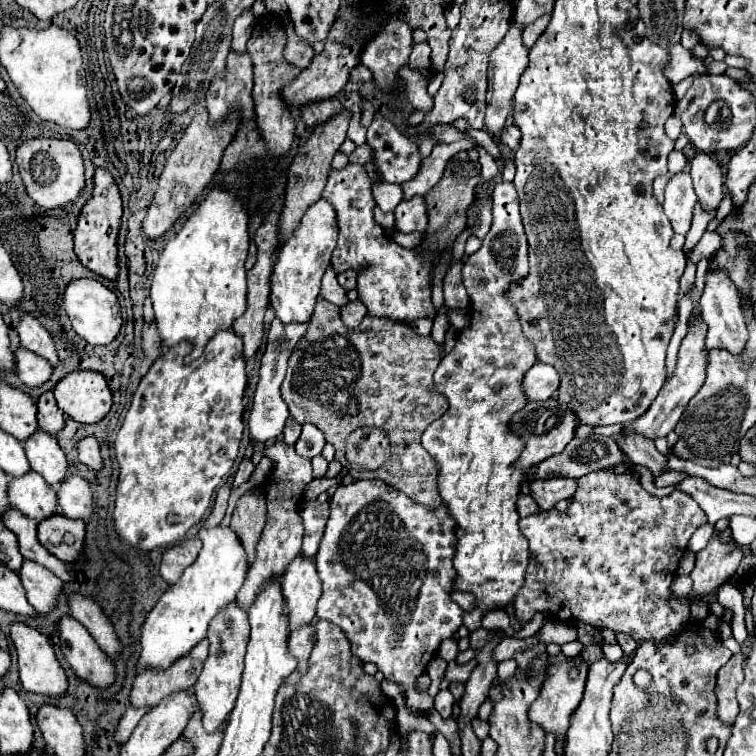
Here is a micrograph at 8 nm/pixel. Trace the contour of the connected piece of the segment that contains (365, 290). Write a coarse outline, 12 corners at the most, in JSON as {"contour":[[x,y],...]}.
{"contour":[[360,165],[330,171],[336,273],[370,317],[434,317],[430,267],[374,221]]}

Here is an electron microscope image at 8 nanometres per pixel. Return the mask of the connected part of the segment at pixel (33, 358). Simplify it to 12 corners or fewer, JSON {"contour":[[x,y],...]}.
{"contour":[[24,347],[16,355],[18,377],[38,387],[52,375],[50,361]]}

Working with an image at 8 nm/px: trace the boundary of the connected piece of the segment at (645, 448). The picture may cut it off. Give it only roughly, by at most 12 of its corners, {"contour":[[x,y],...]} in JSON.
{"contour":[[618,435],[620,449],[654,479],[668,471],[668,457],[642,435]]}

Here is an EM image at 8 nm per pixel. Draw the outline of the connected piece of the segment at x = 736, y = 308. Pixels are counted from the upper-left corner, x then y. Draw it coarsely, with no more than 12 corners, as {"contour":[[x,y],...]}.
{"contour":[[708,273],[700,299],[706,351],[742,355],[742,297],[724,273]]}

